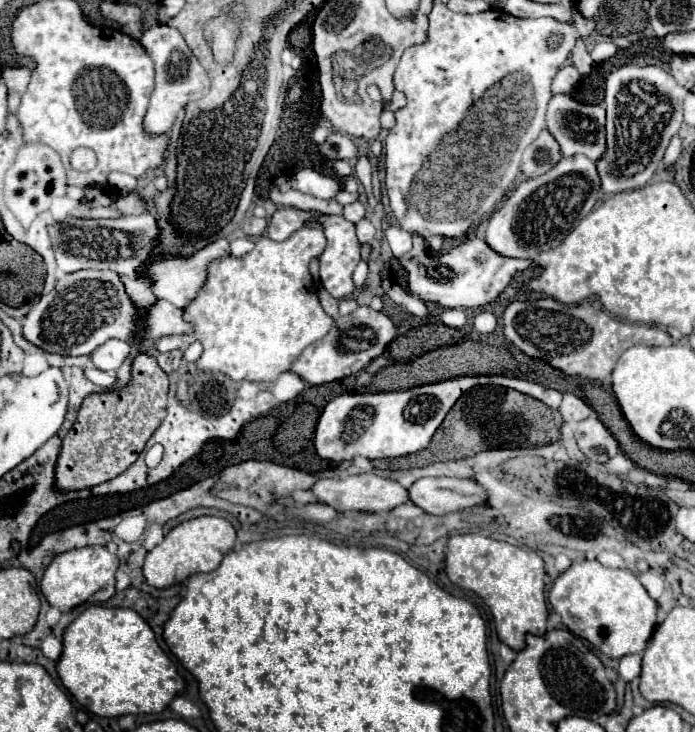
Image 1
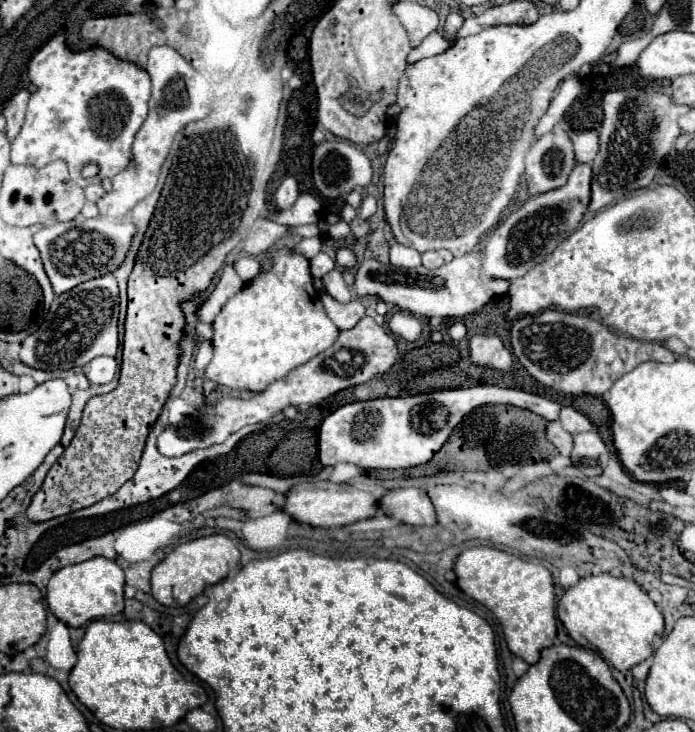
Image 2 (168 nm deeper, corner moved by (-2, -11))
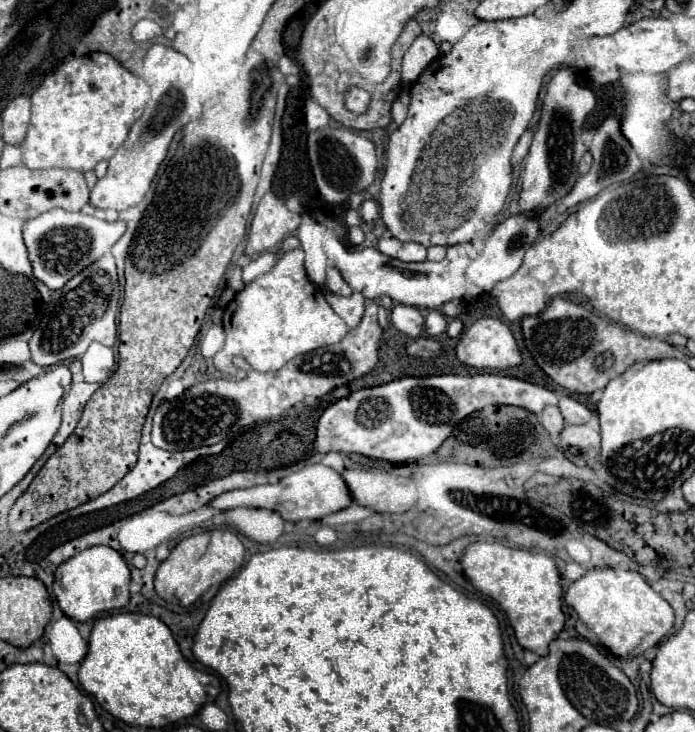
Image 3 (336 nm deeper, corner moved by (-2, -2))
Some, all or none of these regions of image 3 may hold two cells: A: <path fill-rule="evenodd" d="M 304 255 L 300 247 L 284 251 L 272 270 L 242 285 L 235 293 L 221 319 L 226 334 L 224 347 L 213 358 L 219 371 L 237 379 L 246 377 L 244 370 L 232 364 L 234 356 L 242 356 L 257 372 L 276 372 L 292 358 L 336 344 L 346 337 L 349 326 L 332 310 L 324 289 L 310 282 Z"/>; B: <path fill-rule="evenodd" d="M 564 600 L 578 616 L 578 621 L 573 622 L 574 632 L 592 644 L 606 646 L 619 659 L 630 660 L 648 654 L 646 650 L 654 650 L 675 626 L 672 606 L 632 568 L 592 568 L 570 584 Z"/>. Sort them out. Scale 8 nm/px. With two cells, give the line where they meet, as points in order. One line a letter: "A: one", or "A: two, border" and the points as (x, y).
A: one
B: one

